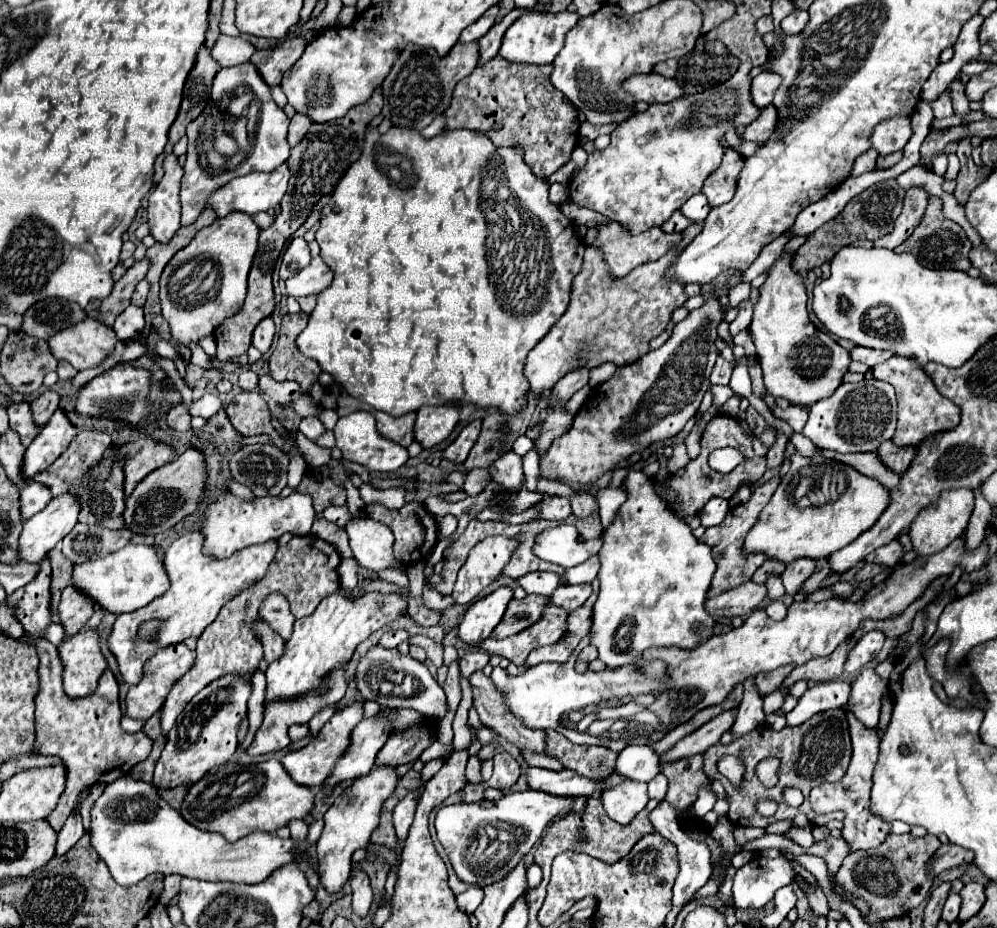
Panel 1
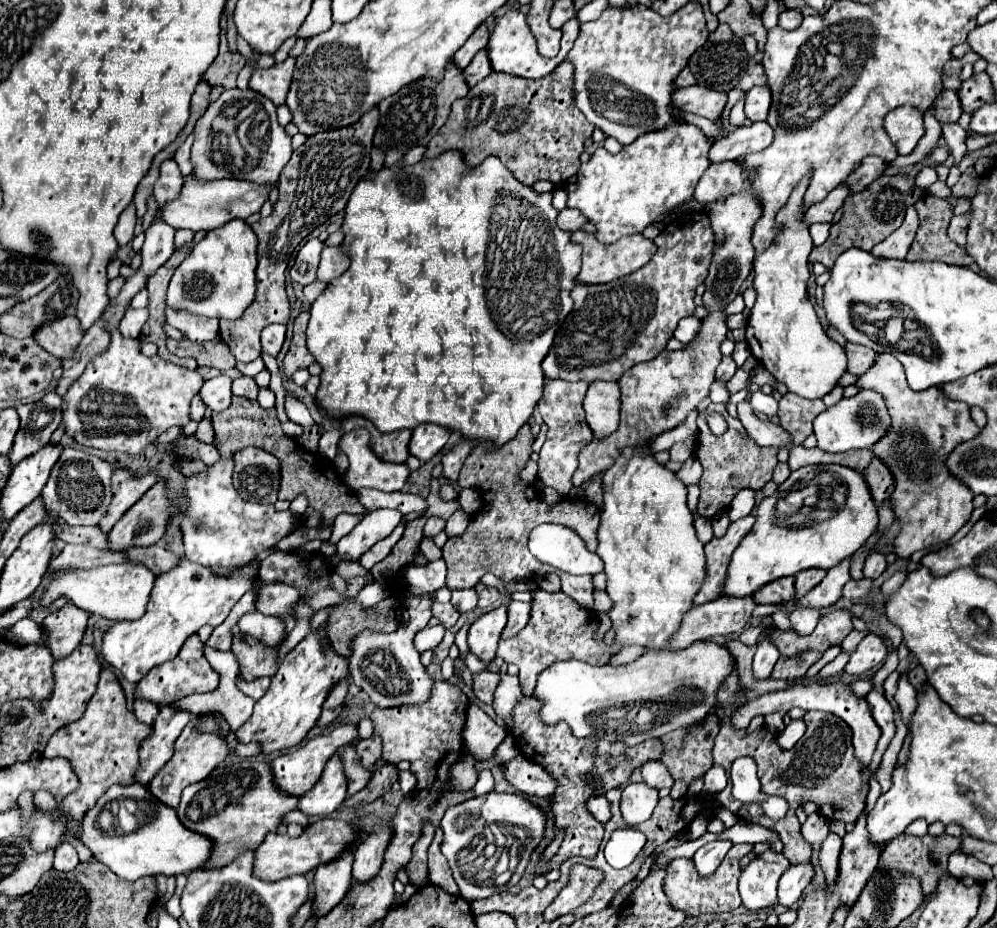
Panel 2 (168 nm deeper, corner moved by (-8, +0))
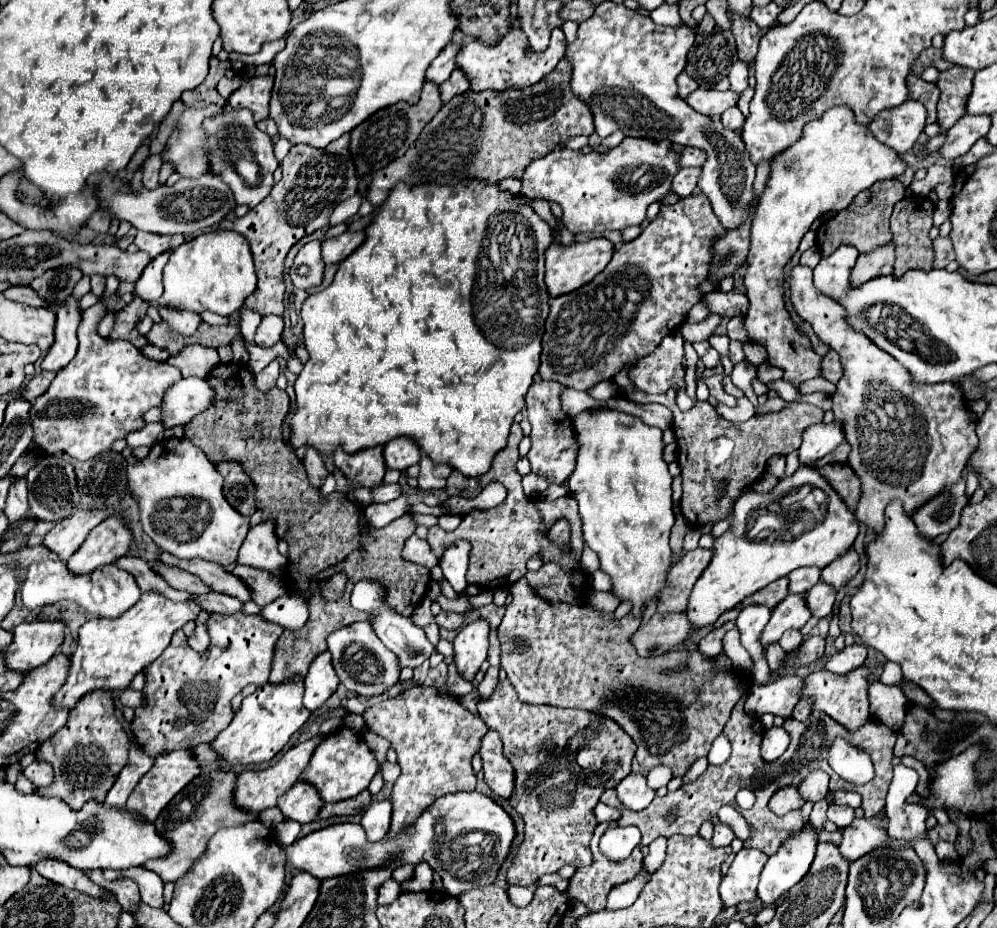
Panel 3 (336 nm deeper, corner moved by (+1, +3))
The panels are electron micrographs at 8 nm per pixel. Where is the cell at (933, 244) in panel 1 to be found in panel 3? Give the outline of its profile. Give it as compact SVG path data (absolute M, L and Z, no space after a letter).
M911 196L903 198L893 214L891 214L891 234L893 234L893 244L895 244L895 266L893 266L893 276L899 278L903 272L909 270L931 270L933 264L933 242L929 238L929 230L933 226L933 204L929 198L923 196Z

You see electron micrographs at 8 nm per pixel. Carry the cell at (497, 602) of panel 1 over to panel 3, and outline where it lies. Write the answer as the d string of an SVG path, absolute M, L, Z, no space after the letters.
M475 620L467 626L463 626L453 640L453 652L455 652L455 666L457 672L467 680L473 682L479 666L487 658L489 648L489 624L485 620Z

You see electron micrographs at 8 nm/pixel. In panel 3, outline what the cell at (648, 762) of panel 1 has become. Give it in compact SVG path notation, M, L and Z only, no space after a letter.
M655 766L655 768L651 768L649 774L647 774L647 784L649 784L653 790L657 790L657 788L661 788L661 786L667 786L667 782L669 782L671 778L673 778L671 768Z

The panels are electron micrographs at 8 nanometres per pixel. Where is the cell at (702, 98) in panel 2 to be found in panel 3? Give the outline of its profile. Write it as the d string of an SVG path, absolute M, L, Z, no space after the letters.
M699 88L687 98L687 104L705 116L715 116L715 114L723 114L731 106L737 106L737 100L739 94L733 90L717 92L717 90Z

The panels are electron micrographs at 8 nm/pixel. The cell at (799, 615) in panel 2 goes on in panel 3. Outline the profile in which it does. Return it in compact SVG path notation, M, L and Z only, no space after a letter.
M787 630L785 636L779 640L779 644L781 644L781 648L783 648L785 652L795 650L801 642L803 642L803 638L801 638L801 632L799 632L799 630Z

